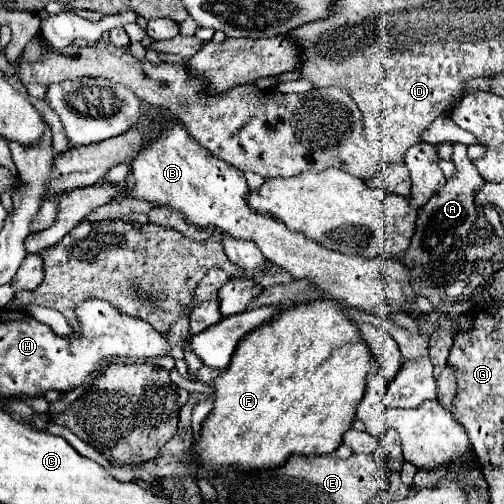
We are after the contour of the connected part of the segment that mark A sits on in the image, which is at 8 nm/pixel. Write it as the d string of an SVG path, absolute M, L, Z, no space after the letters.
M455 144L453 146L453 162L457 166L457 172L453 178L447 180L447 184L421 208L421 214L417 218L417 230L411 238L411 246L409 250L399 258L403 266L413 268L413 266L425 266L429 262L431 254L441 254L447 246L451 246L453 242L459 240L457 232L463 232L463 236L469 234L469 230L475 226L477 222L477 204L473 200L473 190L477 190L477 186L481 186L485 180L479 176L479 172L475 170L475 166L471 164L471 160L467 158L467 146L465 144Z

